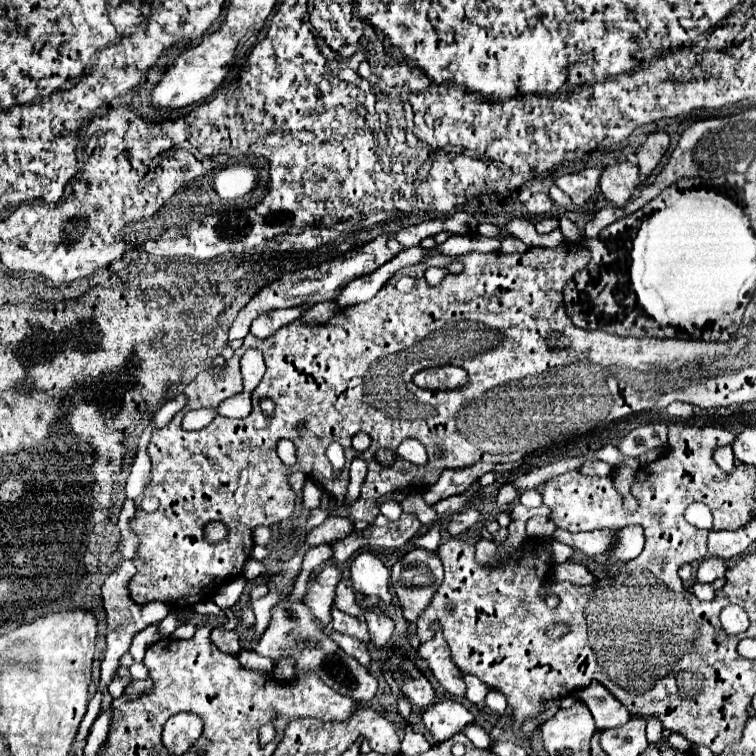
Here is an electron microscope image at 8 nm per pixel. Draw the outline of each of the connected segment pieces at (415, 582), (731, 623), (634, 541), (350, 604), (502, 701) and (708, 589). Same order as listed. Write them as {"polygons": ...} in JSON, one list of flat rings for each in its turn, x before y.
{"polygons":[[[416,548,394,564,390,584,392,584,392,590,396,594,398,604,402,608,402,614,406,616,406,620,410,624,414,624,414,628,416,628,416,622,418,622,420,614,424,612,424,608,428,608,428,604,432,602,432,598,434,598,436,590,440,588,442,580,444,580,444,568,442,568,442,562,440,562,436,552]],[[737,605,723,609,719,618,724,632,731,637,743,633,750,625,748,615]],[[626,526,618,530,618,542,610,550,612,560,632,560,636,558,644,548,644,532,642,526]],[[342,580,336,588,336,598,334,598,334,606,346,614,352,616,362,616,364,608,358,606,358,602,354,600,354,592,352,592,352,582,350,580]],[[490,690,490,692,488,692,486,704,488,704,488,708,494,710,496,714,504,714,504,710,506,710,506,698,504,698,504,694,498,692,498,690]],[[696,582,696,584,692,586,692,594,694,594,696,598,700,598,700,600,712,600,712,598,714,598,714,588,712,588,710,584,700,584,700,582]]]}

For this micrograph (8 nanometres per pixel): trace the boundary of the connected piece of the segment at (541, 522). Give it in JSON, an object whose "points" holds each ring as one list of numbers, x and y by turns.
{"points":[[534,516,534,518,530,518,528,520,528,524,526,524,526,534,528,536,538,536,538,538,546,538,546,536,552,536,554,534,554,530,556,530,556,526,552,524,552,520,550,518,544,518,544,516]]}

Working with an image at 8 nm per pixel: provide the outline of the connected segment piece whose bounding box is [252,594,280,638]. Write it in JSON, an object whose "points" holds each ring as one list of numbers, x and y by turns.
{"points":[[268,594,268,596,258,598,258,600,252,602,252,610,256,614,256,626,254,626,256,632,254,632,254,638,258,638,264,632,264,628,268,626,268,612,270,612,270,608,272,608,272,604,276,600,280,600,278,594]]}

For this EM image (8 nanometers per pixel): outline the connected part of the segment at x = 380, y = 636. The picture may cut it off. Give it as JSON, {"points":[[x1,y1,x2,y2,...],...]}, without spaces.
{"points":[[368,610,368,632,372,636,372,644,384,646,394,632,394,620,390,620,384,612,376,614]]}

